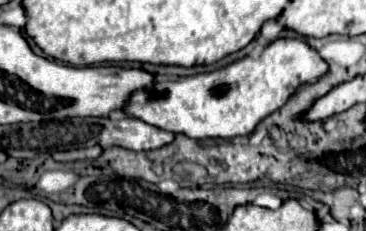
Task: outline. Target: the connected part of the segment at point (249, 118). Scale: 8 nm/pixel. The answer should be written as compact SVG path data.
M280 38L278 44L270 46L260 58L242 58L222 70L214 70L208 74L190 76L186 80L162 80L154 86L154 92L138 92L138 114L134 114L134 94L124 108L130 116L136 116L152 126L158 126L162 130L174 132L174 134L186 134L190 138L234 138L234 136L246 136L250 134L256 124L268 116L270 112L278 110L282 104L286 104L288 96L306 82L314 82L328 70L326 62L302 40L294 38Z

